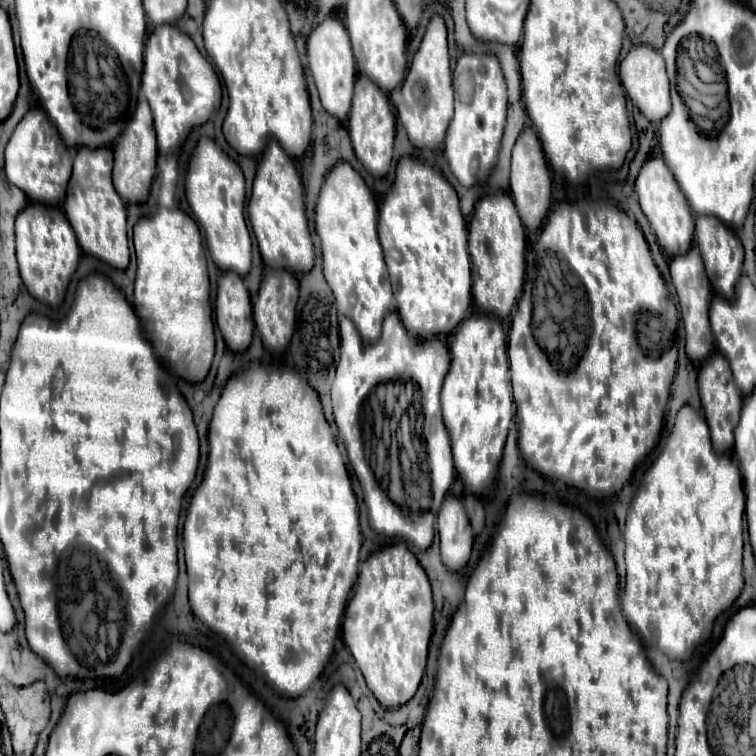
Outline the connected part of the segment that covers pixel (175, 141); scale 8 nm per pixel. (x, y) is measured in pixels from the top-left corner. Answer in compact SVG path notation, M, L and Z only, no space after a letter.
M174 24L156 26L148 34L146 48L144 48L142 90L144 90L146 98L148 98L152 114L154 114L154 126L156 126L156 134L158 134L158 150L162 154L168 154L170 150L178 150L182 146L184 138L188 136L188 132L194 126L204 124L210 118L210 114L220 106L220 98L222 98L222 86L220 86L220 80L218 80L214 68L198 52L192 38L188 34L184 34L182 30L178 30L178 26L174 26Z

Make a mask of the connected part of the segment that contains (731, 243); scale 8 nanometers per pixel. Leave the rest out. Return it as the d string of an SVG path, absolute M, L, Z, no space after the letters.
M696 216L694 240L704 256L704 266L706 266L708 278L712 280L714 292L722 296L732 296L736 280L742 274L742 260L744 260L744 250L738 236L724 222L716 220L716 216Z

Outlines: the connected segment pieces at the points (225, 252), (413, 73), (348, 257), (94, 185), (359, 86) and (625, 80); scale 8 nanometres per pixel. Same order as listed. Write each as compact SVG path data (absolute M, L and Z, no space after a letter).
M202 136L188 160L184 188L194 220L204 230L206 246L214 264L220 270L232 270L240 276L246 276L252 262L252 242L244 218L244 174L238 162L234 162L212 138Z
M434 14L426 26L420 48L416 50L412 64L402 82L402 104L398 106L398 118L406 128L410 142L418 148L434 150L444 142L448 122L454 112L452 96L452 70L448 54L448 28L446 20L440 14Z
M338 162L324 178L314 212L316 234L322 244L322 266L336 298L338 312L354 322L366 342L380 338L380 324L392 306L392 286L376 234L376 200L362 176L346 162Z
M80 146L74 154L74 172L68 182L64 212L72 230L76 232L78 244L86 254L100 258L114 268L126 268L130 258L126 238L126 210L124 202L112 186L112 150L110 148L84 148Z
M358 74L356 84L354 84L354 98L352 98L350 114L348 114L348 132L354 144L356 158L364 164L364 168L372 176L384 176L392 164L396 118L392 114L388 94L382 88L378 88L368 76L362 76L362 74Z
M646 44L632 46L628 56L620 62L620 80L632 102L648 120L662 120L670 112L670 80L666 74L666 64L656 48Z

